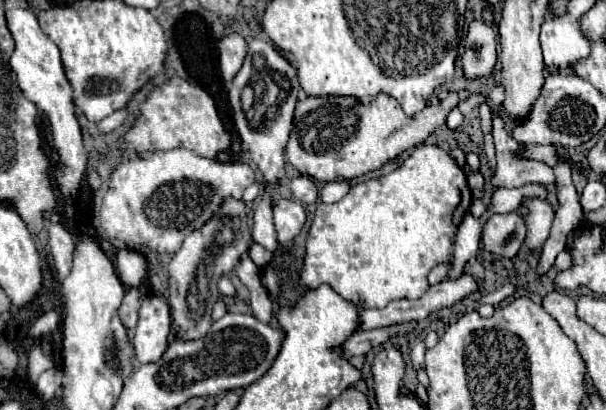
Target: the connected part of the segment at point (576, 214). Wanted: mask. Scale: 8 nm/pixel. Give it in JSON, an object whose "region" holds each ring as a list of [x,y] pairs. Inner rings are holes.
{"region":[[[557,147],[557,163],[553,167],[553,173],[555,173],[559,209],[555,213],[551,233],[541,251],[541,261],[537,267],[539,275],[549,271],[557,253],[565,249],[567,235],[579,227],[579,221],[583,217],[583,207],[579,203],[577,189],[571,181],[571,155],[563,147]]]}

